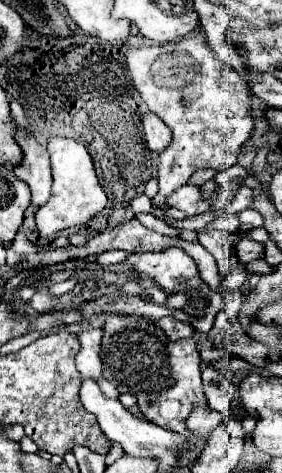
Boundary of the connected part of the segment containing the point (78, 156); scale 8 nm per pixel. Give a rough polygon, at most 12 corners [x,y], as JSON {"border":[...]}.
{"border":[[51,138],[53,196],[41,238],[87,224],[107,204],[83,144]]}

